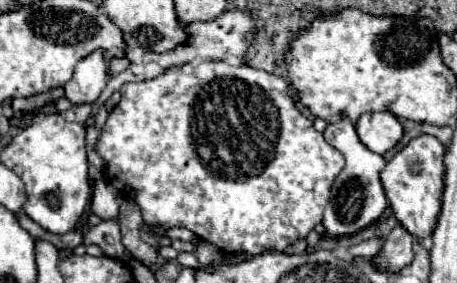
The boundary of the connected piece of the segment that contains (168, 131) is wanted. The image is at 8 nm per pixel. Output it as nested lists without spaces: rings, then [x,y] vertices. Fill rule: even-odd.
[[[207,60],[199,66],[183,66],[177,70],[167,70],[159,78],[145,80],[145,82],[131,82],[121,88],[121,102],[109,114],[101,138],[97,142],[97,152],[107,164],[109,182],[123,192],[125,196],[133,198],[143,214],[145,224],[161,224],[165,228],[187,228],[195,232],[199,238],[211,242],[225,254],[231,252],[247,252],[247,254],[261,254],[261,252],[283,252],[289,244],[305,238],[319,222],[325,210],[325,204],[331,196],[333,180],[345,168],[345,158],[333,146],[329,146],[321,132],[313,128],[313,122],[303,116],[289,92],[289,84],[281,76],[267,74],[263,70],[255,70],[251,66],[231,66],[227,62],[213,62]]]

